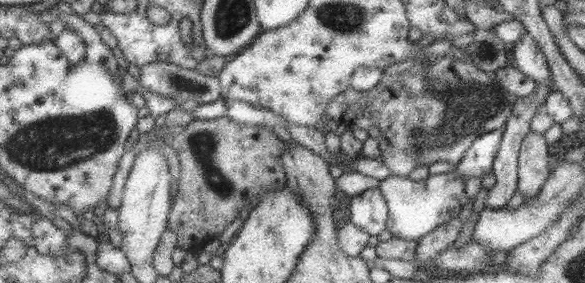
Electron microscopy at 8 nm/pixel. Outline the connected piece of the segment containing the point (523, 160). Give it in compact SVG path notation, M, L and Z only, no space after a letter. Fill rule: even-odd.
M528 130L517 158L517 198L522 206L532 203L548 178L548 144L542 134Z

